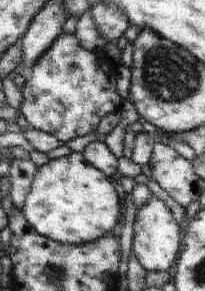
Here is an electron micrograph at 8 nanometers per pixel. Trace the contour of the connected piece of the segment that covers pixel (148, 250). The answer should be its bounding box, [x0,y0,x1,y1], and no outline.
[130,196,182,272]

